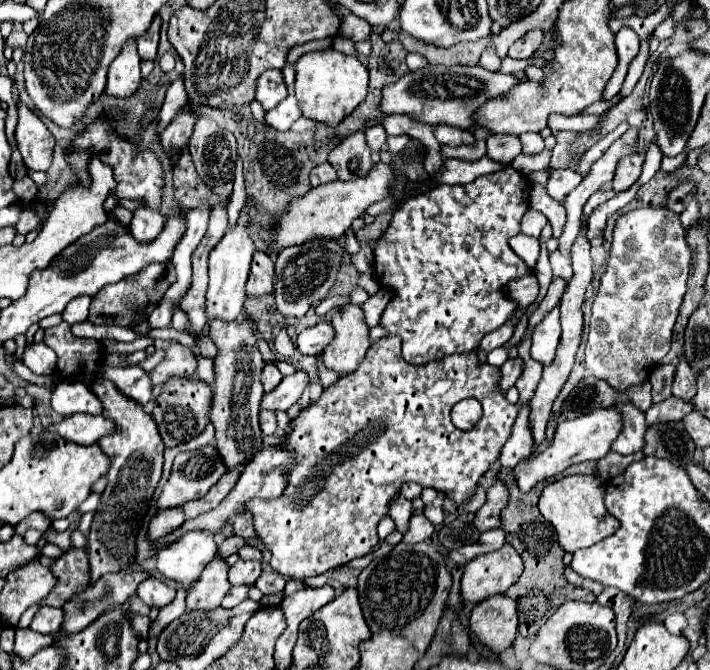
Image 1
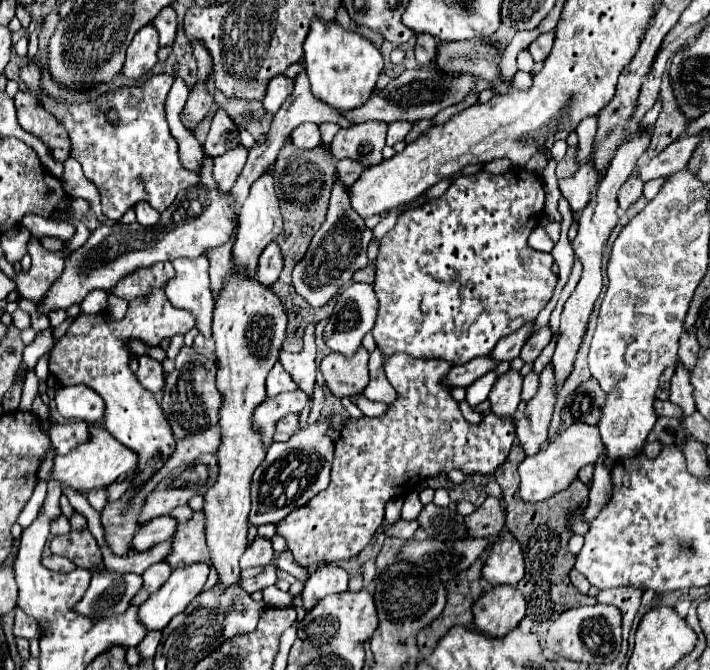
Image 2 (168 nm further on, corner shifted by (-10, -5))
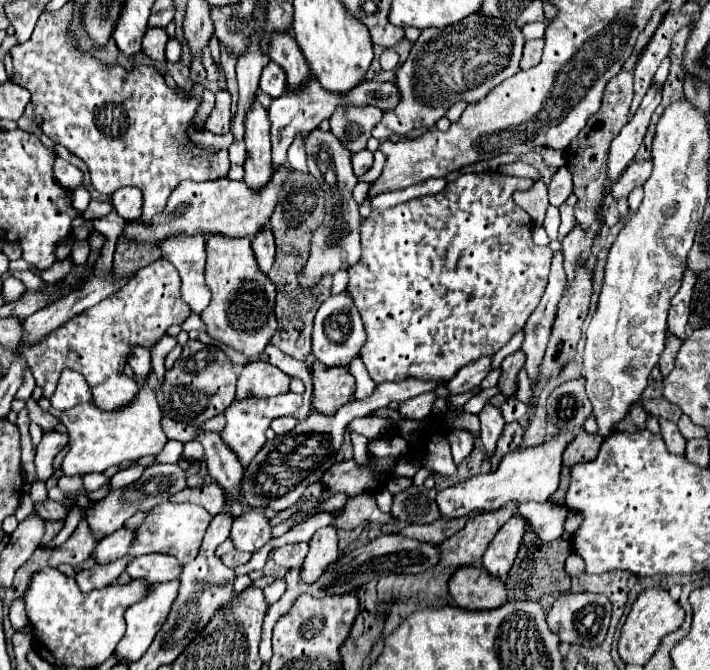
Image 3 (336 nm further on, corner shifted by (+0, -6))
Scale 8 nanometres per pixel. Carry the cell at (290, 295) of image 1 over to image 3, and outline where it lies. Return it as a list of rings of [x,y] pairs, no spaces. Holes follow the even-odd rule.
[[[314,129],[306,137],[306,155],[308,155],[308,169],[310,173],[322,181],[324,193],[324,207],[326,207],[326,219],[324,223],[314,231],[312,243],[310,243],[310,257],[306,267],[300,271],[298,281],[300,289],[308,291],[320,283],[324,275],[334,275],[340,269],[352,267],[352,263],[358,263],[360,259],[360,215],[358,205],[352,199],[352,189],[356,187],[358,179],[352,173],[350,165],[350,153],[346,147],[340,145],[340,141],[328,131]]]

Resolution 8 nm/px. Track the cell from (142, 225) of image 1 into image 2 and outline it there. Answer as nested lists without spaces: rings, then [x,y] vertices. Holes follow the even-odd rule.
[[[138,202],[138,204],[134,206],[134,212],[136,212],[138,222],[142,222],[142,224],[146,224],[146,226],[156,226],[156,222],[158,222],[158,218],[160,218],[160,214],[158,214],[148,202]]]

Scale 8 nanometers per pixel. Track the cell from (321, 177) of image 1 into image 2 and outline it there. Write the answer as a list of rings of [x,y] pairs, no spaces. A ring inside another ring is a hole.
[[[344,158],[344,160],[338,162],[336,172],[338,172],[338,176],[342,178],[342,182],[346,182],[346,186],[352,186],[352,184],[362,176],[362,172],[364,172],[366,168],[368,168],[368,166],[362,164],[362,162],[358,162],[358,160]]]

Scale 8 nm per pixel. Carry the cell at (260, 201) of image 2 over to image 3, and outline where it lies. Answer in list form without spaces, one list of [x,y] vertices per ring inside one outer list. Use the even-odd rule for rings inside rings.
[[[256,101],[246,117],[246,163],[244,163],[244,183],[252,191],[262,191],[268,181],[272,181],[274,165],[270,159],[270,121],[268,111]]]

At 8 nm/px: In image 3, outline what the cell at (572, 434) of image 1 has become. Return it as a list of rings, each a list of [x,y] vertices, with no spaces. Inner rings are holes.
[[[560,431],[558,435],[554,435],[550,441],[542,443],[542,445],[504,455],[500,467],[494,473],[474,475],[466,483],[442,489],[436,497],[440,513],[444,517],[454,519],[454,517],[468,515],[470,511],[482,511],[482,513],[496,511],[510,501],[516,501],[516,503],[530,503],[530,501],[544,503],[544,501],[548,501],[548,497],[552,497],[552,493],[558,489],[558,477],[560,477],[560,469],[562,469],[562,453],[566,451],[566,447],[572,439],[574,439],[572,431]]]

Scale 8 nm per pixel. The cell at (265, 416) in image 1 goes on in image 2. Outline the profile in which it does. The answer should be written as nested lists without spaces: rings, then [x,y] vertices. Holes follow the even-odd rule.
[[[286,414],[282,420],[278,420],[276,430],[286,432],[286,434],[294,434],[298,430],[298,418],[300,418],[300,414]]]

